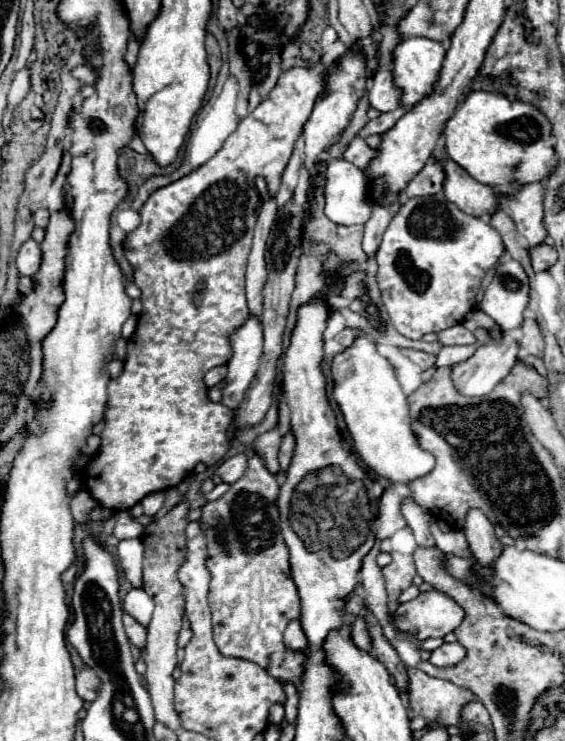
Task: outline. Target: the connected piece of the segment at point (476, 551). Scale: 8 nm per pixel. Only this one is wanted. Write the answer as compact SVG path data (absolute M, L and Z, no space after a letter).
M469 509L461 531L467 537L471 553L483 565L493 565L493 561L497 559L497 553L501 553L501 543L495 537L493 523L487 519L487 515L481 509Z

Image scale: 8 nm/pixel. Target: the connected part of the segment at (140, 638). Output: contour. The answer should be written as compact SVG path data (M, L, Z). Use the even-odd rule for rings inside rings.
M123 615L123 625L125 625L125 633L127 633L129 641L131 641L135 647L143 649L143 647L145 647L147 629L141 627L137 621L133 621L133 617L129 617L129 615Z

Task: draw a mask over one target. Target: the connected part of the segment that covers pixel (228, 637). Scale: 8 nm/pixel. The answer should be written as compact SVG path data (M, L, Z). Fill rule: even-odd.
M253 453L247 459L245 475L235 481L225 495L215 501L209 501L201 507L199 525L207 541L207 569L211 573L209 585L209 607L213 615L213 633L219 651L227 657L245 659L263 667L271 677L281 683L299 685L305 669L305 651L293 651L283 643L283 631L289 619L299 615L299 595L291 579L289 551L283 545L283 535L279 529L279 511L277 511L277 493L279 483L273 473L265 467L263 459Z

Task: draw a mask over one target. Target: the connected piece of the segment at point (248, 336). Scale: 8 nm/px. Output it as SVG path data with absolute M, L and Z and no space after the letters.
M253 317L237 329L231 337L233 345L233 357L227 363L227 377L225 377L225 387L221 389L223 393L223 405L229 409L237 409L239 403L243 401L253 377L257 375L259 361L263 355L263 329L261 323Z

